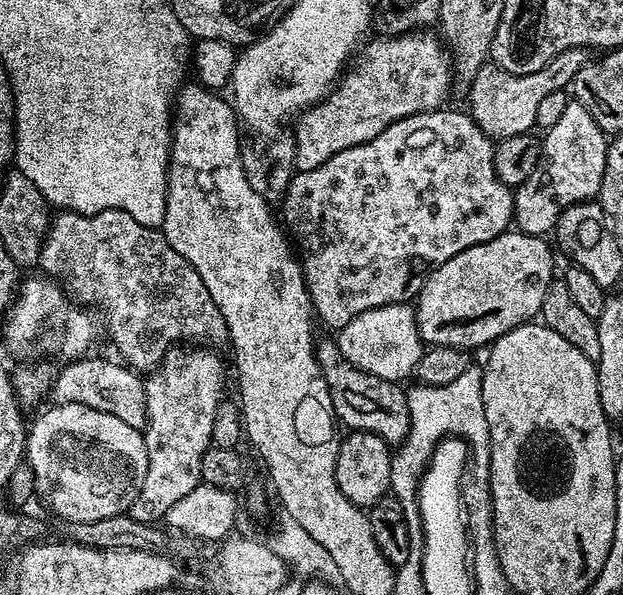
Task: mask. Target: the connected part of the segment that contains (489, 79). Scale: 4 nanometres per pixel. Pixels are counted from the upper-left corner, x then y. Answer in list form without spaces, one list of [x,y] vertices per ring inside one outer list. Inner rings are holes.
[[[571,48],[550,58],[550,62],[546,62],[542,70],[534,70],[534,74],[510,74],[510,70],[499,68],[494,62],[485,62],[466,93],[466,99],[472,103],[470,115],[477,126],[496,142],[514,134],[532,132],[536,128],[540,103],[550,94],[554,94],[554,90],[567,89],[578,70],[582,70],[589,59],[589,49]]]

